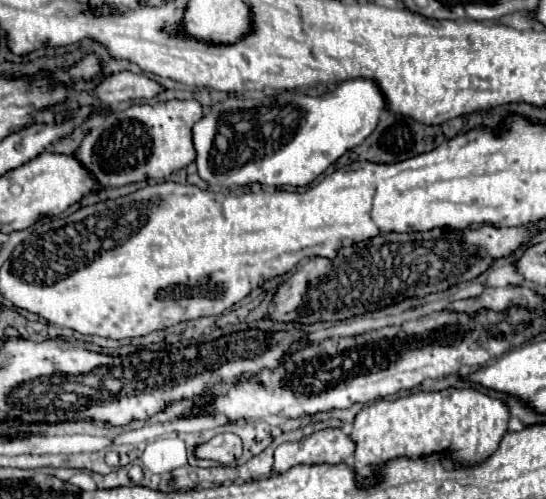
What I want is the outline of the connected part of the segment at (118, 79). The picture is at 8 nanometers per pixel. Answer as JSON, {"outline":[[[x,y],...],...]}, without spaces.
{"outline":[[[129,71],[107,75],[97,85],[97,97],[109,105],[129,101],[129,99],[141,99],[141,97],[149,99],[159,91],[163,91],[161,85],[157,85],[145,75],[135,75]]]}

